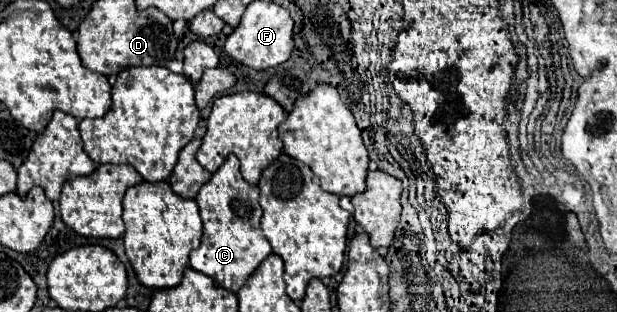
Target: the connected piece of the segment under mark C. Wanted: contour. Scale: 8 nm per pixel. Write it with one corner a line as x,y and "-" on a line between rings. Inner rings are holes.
229,156
211,180
205,182
197,194
197,204
203,218
203,238
201,246
191,252
191,266
211,278
231,292
237,292
249,274
271,254
271,244
265,240
259,230
261,206
259,206
259,188
245,182
239,172
239,158

